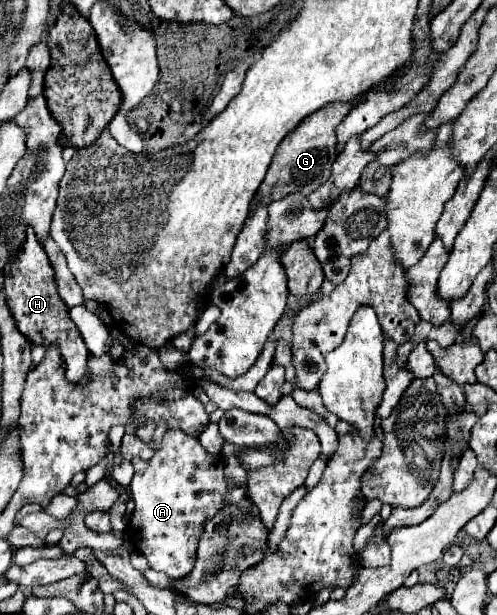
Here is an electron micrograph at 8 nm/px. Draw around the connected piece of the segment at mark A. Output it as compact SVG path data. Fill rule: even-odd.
M169 429L155 455L147 461L133 459L133 467L135 475L129 489L135 511L129 519L129 543L147 557L151 569L163 571L171 579L181 579L193 569L205 521L211 521L227 505L235 505L243 515L249 515L245 485L229 487L223 473L223 459L211 455L199 439L179 429Z

